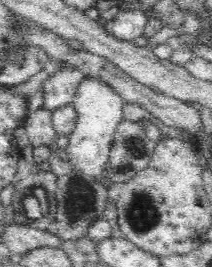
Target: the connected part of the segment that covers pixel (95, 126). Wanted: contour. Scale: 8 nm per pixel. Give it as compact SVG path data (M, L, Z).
M86 77L79 87L73 106L77 113L77 122L75 130L68 136L67 155L75 169L90 174L102 182L99 174L104 168L105 162L109 159L116 127L124 120L124 99L116 91L112 91L112 88L108 85L92 79L92 77Z

